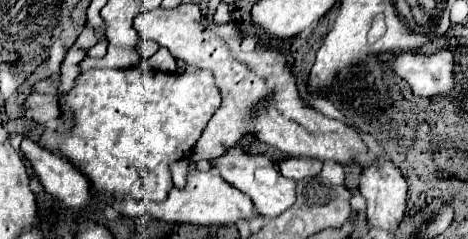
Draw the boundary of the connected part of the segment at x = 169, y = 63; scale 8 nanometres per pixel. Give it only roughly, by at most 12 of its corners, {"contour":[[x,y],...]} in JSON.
{"contour":[[160,47],[148,59],[158,71],[176,71],[176,59]]}

